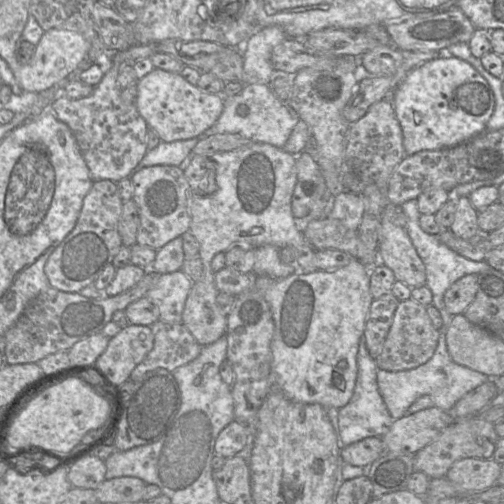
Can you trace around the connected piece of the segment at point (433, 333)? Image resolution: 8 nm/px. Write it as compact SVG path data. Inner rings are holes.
M412 298L400 301L393 322L385 339L382 352L377 357L378 368L387 371L402 371L426 363L434 354L439 340L436 329L427 314L426 307Z

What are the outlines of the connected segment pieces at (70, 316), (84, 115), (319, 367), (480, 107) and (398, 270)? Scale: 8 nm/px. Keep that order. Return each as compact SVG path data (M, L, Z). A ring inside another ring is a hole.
M147 270L142 279L129 290L105 299L82 296L78 292L64 292L49 286L24 308L16 322L4 334L4 363L10 365L38 363L48 355L68 351L75 343L100 333L111 321L115 311L146 296L155 285L158 274Z
M110 58L105 63L105 74L102 80L94 87L94 91L91 95L85 98L71 99L59 94L52 102L49 109L60 121L67 124L71 129L93 181L111 180L117 183L125 178L130 178L133 174L133 169L139 164L148 151L148 125L144 118L139 114L135 104L127 104L122 100L122 89L119 88L117 83L120 68L127 64L130 63L115 63Z
M351 259L346 266L335 270L314 270L309 273L292 274L286 278L275 281L274 284L265 291L264 298L270 307L275 324L275 331L271 341L273 389L280 391L288 399L297 403L317 403L325 408L340 409L344 407L350 401L355 388L359 342L362 335L364 335L365 324L373 301L370 293L370 269L365 267L361 261Z
M437 57L407 73L391 100L401 126L405 155L464 143L486 130L495 108L494 93L487 80L467 61Z
M387 203L380 223L379 263L390 268L397 281L410 288L426 285L425 266L404 227L393 223L401 206Z

